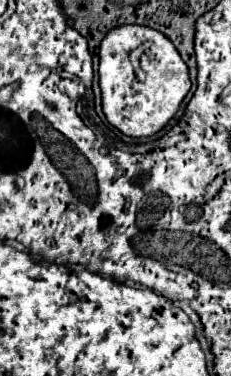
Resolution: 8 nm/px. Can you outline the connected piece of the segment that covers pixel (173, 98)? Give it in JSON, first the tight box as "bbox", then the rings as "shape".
{"bbox":[98,24,190,138],"shape":[[[140,24],[116,26],[102,38],[98,56],[104,116],[126,136],[142,138],[162,130],[190,90],[188,66],[160,30]]]}

